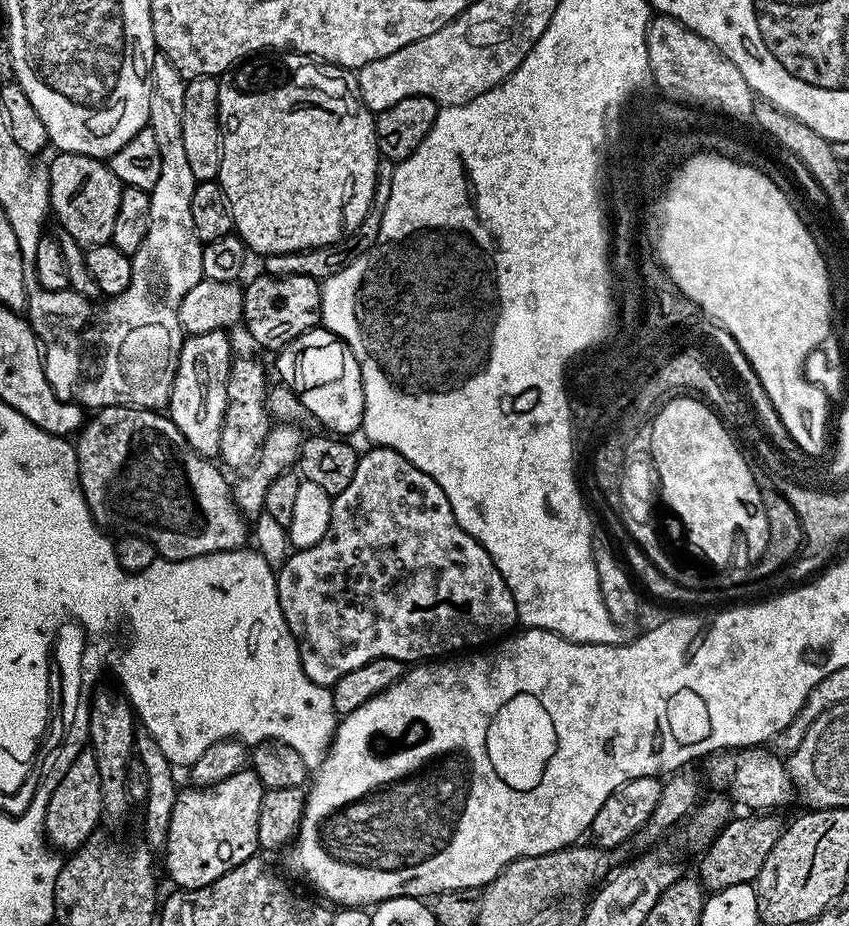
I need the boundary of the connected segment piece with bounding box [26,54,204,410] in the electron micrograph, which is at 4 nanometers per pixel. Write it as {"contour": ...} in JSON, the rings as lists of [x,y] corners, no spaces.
{"contour":[[[163,54],[152,57],[150,69],[152,93],[148,127],[154,130],[158,150],[162,153],[162,174],[154,182],[150,193],[150,226],[142,246],[132,257],[130,286],[122,294],[105,299],[105,304],[96,305],[89,297],[71,290],[51,292],[42,287],[29,291],[26,319],[36,331],[42,345],[44,373],[62,400],[79,404],[88,410],[109,408],[115,404],[126,404],[138,408],[164,410],[174,386],[174,374],[178,370],[180,351],[186,333],[180,321],[182,298],[194,290],[202,274],[202,245],[194,234],[194,221],[190,218],[190,198],[198,181],[190,170],[186,149],[182,142],[182,110],[186,102],[186,81],[184,75]]]}

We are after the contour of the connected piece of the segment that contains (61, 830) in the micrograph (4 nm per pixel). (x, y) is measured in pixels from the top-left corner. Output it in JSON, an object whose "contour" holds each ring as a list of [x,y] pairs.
{"contour":[[[83,750],[76,755],[74,762],[70,762],[66,774],[62,774],[62,780],[55,787],[54,794],[48,797],[44,819],[45,837],[59,851],[76,851],[93,837],[99,820],[103,819],[103,813],[102,777],[98,774],[98,761],[90,750]]]}

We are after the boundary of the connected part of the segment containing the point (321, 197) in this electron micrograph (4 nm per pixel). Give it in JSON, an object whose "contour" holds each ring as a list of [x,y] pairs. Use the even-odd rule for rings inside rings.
{"contour":[[[285,51],[283,54],[272,54],[269,60],[260,60],[264,58],[248,58],[243,62],[235,65],[231,70],[224,73],[218,80],[218,114],[220,115],[220,130],[223,133],[224,141],[222,142],[222,166],[220,167],[220,175],[218,183],[222,186],[222,190],[226,194],[226,198],[230,202],[230,210],[232,211],[232,226],[235,235],[239,236],[244,242],[244,247],[249,253],[258,254],[257,257],[281,256],[287,252],[305,252],[307,248],[325,248],[327,244],[337,243],[345,234],[355,233],[356,228],[366,218],[368,211],[372,209],[372,199],[376,193],[376,171],[382,159],[380,148],[376,145],[376,116],[371,110],[364,105],[364,100],[360,97],[360,81],[355,71],[342,68],[339,64],[325,64],[310,56],[301,56],[297,53]],[[256,80],[261,80],[268,88],[256,88]]]}

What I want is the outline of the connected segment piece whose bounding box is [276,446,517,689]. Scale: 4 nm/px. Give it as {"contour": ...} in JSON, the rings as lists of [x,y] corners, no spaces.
{"contour":[[[372,446],[369,449],[365,456],[363,453],[357,459],[354,478],[350,478],[350,486],[346,486],[346,490],[342,490],[342,494],[338,494],[333,499],[330,526],[322,542],[293,551],[276,572],[278,602],[292,631],[292,637],[300,645],[300,661],[306,670],[306,678],[327,689],[331,689],[332,685],[338,682],[338,678],[342,678],[342,674],[350,674],[350,670],[358,670],[358,666],[366,666],[366,662],[374,658],[398,658],[405,662],[424,662],[429,658],[459,653],[456,652],[459,648],[475,649],[477,646],[487,645],[503,637],[509,631],[507,628],[517,623],[516,603],[498,566],[494,566],[492,555],[474,537],[466,534],[466,530],[462,530],[462,526],[454,518],[454,510],[442,486],[438,486],[438,482],[430,478],[430,474],[418,470],[418,466],[414,466],[414,462],[404,458],[398,450],[379,446]]]}

